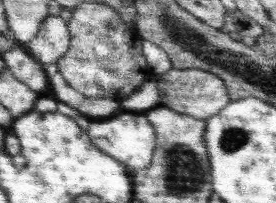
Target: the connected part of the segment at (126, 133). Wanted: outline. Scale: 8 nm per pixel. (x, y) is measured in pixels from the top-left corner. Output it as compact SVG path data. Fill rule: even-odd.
M123 111L118 115L119 117L107 121L91 123L89 139L93 141L93 145L97 145L101 151L107 151L111 157L115 157L121 165L125 165L133 173L138 172L139 169L145 170L153 161L151 157L157 147L157 130L149 122L145 112Z

